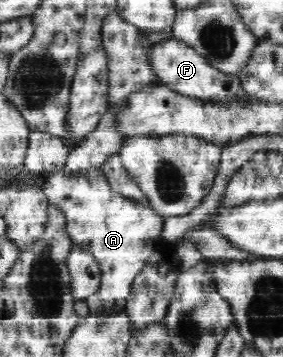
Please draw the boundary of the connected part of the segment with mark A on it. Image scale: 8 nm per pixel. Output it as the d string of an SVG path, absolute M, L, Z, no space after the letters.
M61 165L42 179L42 188L50 205L57 206L65 214L67 232L73 246L89 252L99 264L100 288L97 293L85 299L88 307L92 311L110 311L112 313L125 310L126 297L129 297L131 293L136 275L145 267L147 260L155 251L155 241L161 239L163 216L160 216L152 207L141 206L121 194L116 194L110 186L102 165L93 165L93 167L77 169L77 171L70 171L66 169L66 165Z

